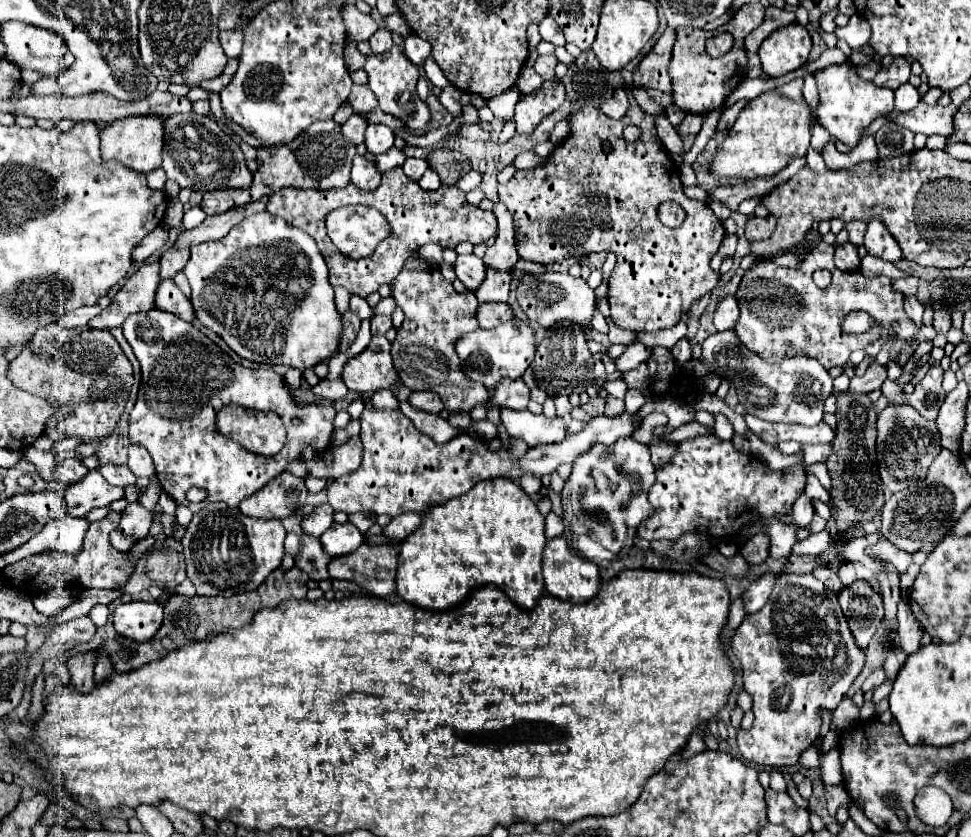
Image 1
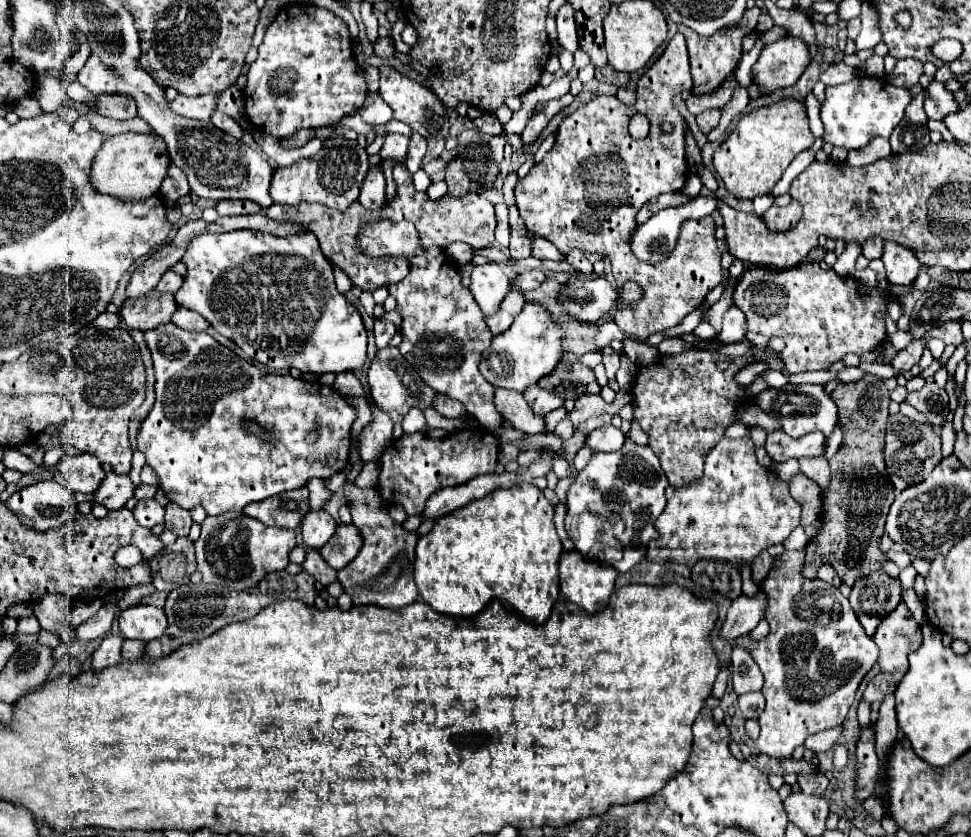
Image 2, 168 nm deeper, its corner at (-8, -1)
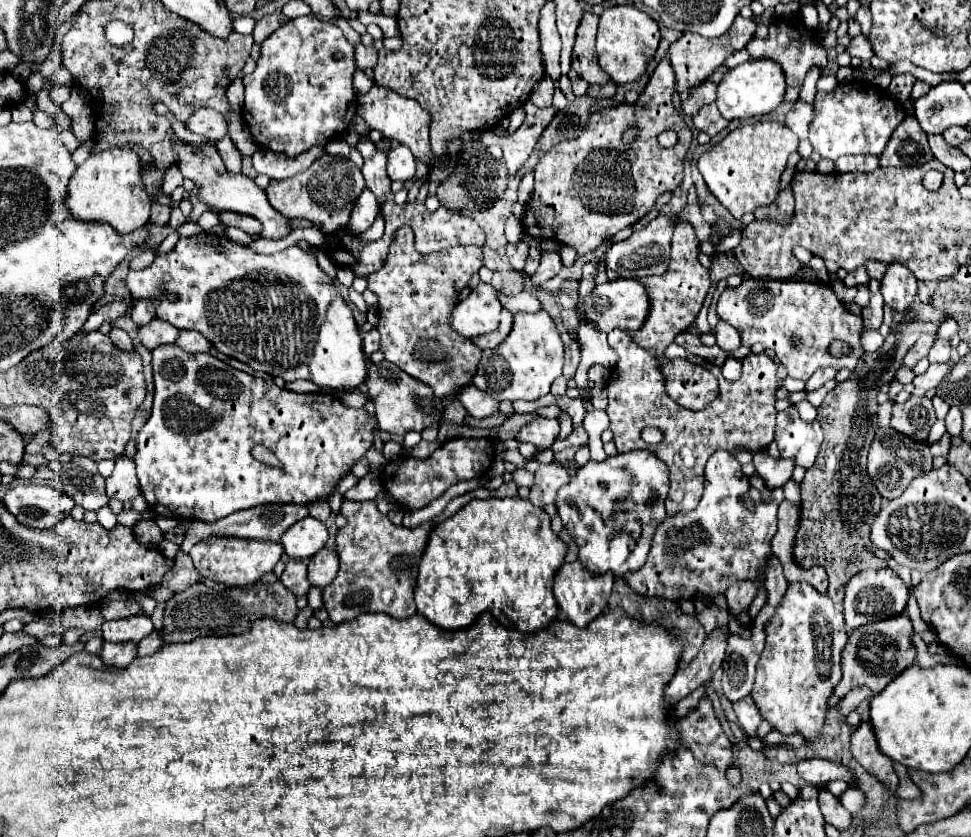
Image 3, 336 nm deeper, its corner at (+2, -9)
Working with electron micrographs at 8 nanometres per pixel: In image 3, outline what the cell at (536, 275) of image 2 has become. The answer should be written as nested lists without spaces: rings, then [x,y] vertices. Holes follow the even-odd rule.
[[[543,251],[541,265],[539,265],[537,273],[531,279],[533,279],[535,285],[543,285],[551,277],[555,277],[561,271],[561,267],[563,267],[563,261],[561,261],[559,253],[555,253],[555,251]]]

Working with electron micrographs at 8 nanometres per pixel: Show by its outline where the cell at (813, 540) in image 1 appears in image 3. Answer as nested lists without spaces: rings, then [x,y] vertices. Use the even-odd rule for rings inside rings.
[[[789,583],[789,589],[777,607],[771,621],[765,625],[765,649],[761,653],[759,665],[757,665],[757,679],[755,679],[755,691],[751,691],[751,697],[755,699],[761,717],[773,725],[783,735],[799,733],[805,739],[817,737],[821,733],[821,725],[825,721],[827,701],[831,697],[831,689],[839,683],[841,677],[841,649],[847,641],[845,621],[841,609],[833,605],[833,601],[827,595],[821,595],[811,585],[805,583]]]

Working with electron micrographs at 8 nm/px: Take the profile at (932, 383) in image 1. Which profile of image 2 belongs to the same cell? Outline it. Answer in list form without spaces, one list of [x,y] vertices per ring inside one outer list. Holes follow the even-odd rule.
[[[925,383],[923,389],[909,393],[905,399],[917,411],[921,411],[935,427],[941,427],[949,415],[949,397],[937,383]]]

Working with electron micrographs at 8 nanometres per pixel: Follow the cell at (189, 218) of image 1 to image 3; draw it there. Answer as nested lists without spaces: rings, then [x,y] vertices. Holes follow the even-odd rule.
[[[209,209],[205,211],[201,217],[199,217],[199,225],[203,227],[203,231],[211,231],[213,227],[217,227],[221,221],[219,221],[219,211],[215,209]]]

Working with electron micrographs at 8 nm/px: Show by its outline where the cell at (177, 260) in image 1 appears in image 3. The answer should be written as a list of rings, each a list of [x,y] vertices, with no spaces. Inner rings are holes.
[[[137,301],[131,309],[131,319],[143,327],[147,325],[151,319],[155,319],[155,307],[151,305],[151,301]]]

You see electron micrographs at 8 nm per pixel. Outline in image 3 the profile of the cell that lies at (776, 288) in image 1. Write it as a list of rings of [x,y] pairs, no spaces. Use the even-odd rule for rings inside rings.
[[[745,279],[739,287],[727,287],[721,293],[717,301],[717,315],[721,321],[733,325],[739,331],[743,345],[751,347],[755,343],[763,343],[765,347],[773,349],[793,379],[807,381],[821,367],[853,371],[857,359],[865,353],[861,347],[861,317],[849,313],[835,297],[831,287],[823,283]],[[795,333],[801,337],[801,345],[791,341]],[[835,339],[851,341],[853,351],[849,357],[833,359],[827,353],[829,343]]]

